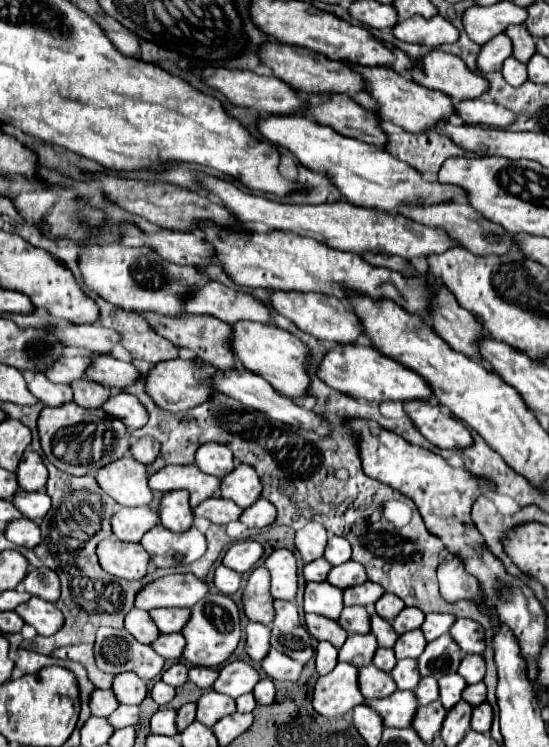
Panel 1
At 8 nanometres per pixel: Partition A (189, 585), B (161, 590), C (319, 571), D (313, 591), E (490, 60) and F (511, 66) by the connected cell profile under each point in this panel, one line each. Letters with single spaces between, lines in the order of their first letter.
A B
C
D
E
F

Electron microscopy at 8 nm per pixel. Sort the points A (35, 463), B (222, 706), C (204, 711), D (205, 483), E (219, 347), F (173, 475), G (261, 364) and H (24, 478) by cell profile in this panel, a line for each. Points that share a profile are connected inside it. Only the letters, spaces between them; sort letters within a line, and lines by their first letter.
A H
B C
D F
E
G

